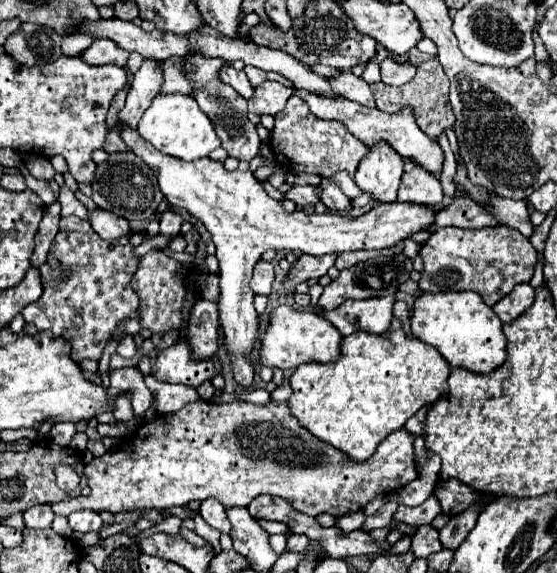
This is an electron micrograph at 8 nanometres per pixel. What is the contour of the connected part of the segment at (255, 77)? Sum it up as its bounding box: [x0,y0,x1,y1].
[243,67,289,89]

